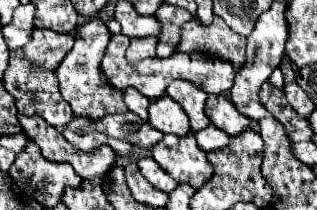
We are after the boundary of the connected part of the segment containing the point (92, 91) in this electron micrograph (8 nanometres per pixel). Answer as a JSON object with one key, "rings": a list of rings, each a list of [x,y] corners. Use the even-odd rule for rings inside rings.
{"rings":[[[100,16],[86,20],[84,24],[80,24],[76,28],[74,40],[76,40],[74,48],[68,52],[68,56],[56,70],[56,76],[60,80],[60,92],[62,92],[64,100],[70,102],[72,112],[76,116],[88,116],[94,120],[104,118],[106,114],[126,112],[128,108],[124,106],[122,90],[114,90],[112,86],[108,86],[108,78],[104,78],[104,72],[100,70],[104,50],[108,48],[108,42],[110,42],[110,30],[108,30],[106,22]]]}

